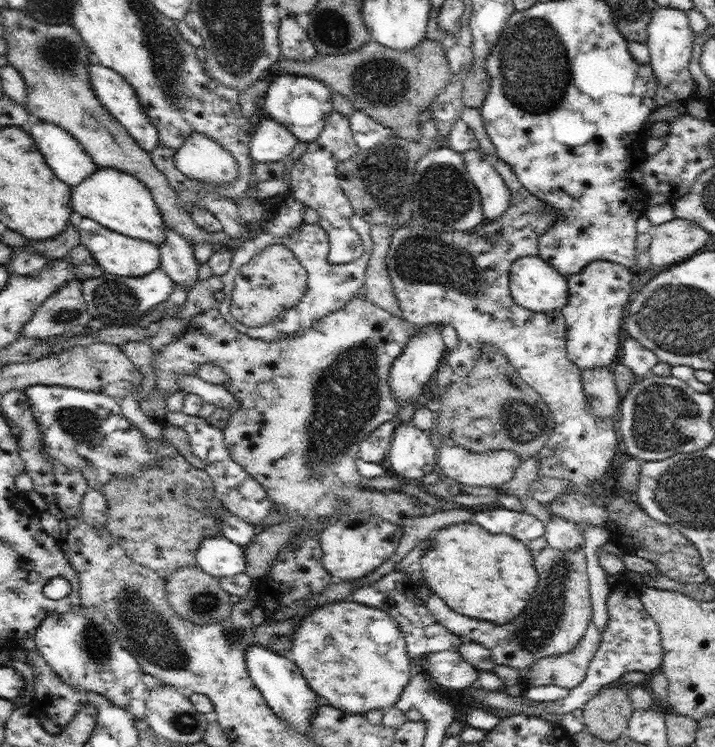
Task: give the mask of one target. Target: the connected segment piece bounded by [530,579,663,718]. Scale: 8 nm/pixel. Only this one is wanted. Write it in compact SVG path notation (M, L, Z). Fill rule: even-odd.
M619 580L616 585L610 587L606 606L609 620L605 632L601 635L598 651L588 666L584 680L570 690L566 698L543 702L530 700L530 707L538 707L549 713L560 713L570 718L572 710L582 709L586 702L598 694L603 686L618 682L624 674L638 671L650 677L659 671L663 662L663 646L660 642L659 628L642 605L638 585L632 580Z

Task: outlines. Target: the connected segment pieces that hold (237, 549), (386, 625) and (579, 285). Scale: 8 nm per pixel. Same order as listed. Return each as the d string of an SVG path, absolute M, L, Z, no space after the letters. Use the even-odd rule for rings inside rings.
M224 536L204 538L196 553L197 567L214 578L236 576L246 570L245 547Z
M336 601L314 609L296 626L291 647L289 657L300 668L308 686L346 714L365 715L369 710L394 707L411 677L411 660L398 623L383 610L354 601Z
M598 260L587 264L578 274L566 276L568 302L561 311L567 324L567 357L580 372L601 366L612 368L617 362L616 350L621 346L620 328L633 295L630 289L632 272L634 270L630 267Z

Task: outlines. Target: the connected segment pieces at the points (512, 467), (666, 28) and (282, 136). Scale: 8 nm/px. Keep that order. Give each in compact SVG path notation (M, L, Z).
M444 437L442 446L437 452L437 465L448 478L458 482L460 486L488 486L498 489L510 482L518 466L523 460L508 450L491 450L477 453L455 443L450 437Z
M657 6L652 11L647 26L647 41L650 64L657 78L655 103L657 108L665 107L674 101L687 101L695 90L695 82L689 71L696 34L691 29L687 11Z
M270 118L258 121L254 123L250 157L254 162L288 160L298 142L296 136L280 123Z

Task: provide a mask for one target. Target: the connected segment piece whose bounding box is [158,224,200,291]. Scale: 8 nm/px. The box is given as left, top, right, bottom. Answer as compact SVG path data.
M165 224L165 238L158 247L160 252L160 268L184 290L195 284L198 278L200 263L196 261L190 243L181 234Z

